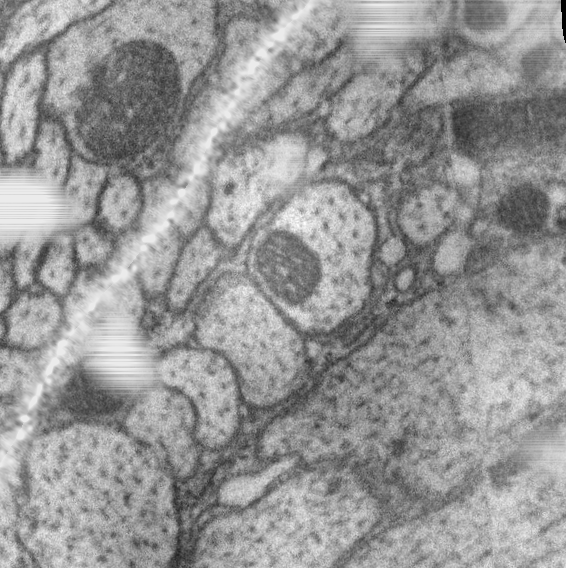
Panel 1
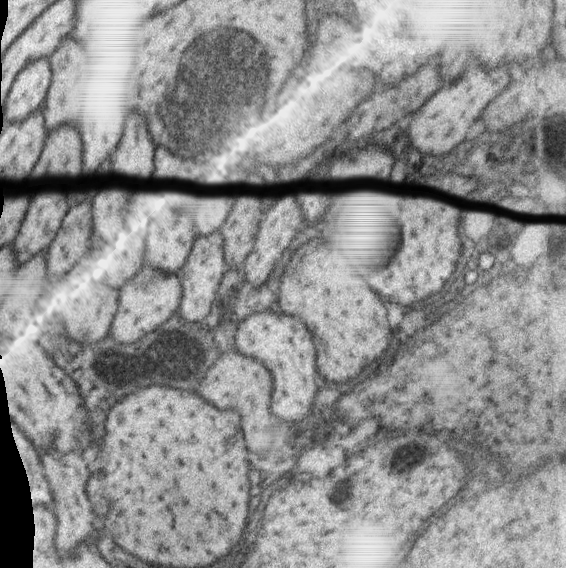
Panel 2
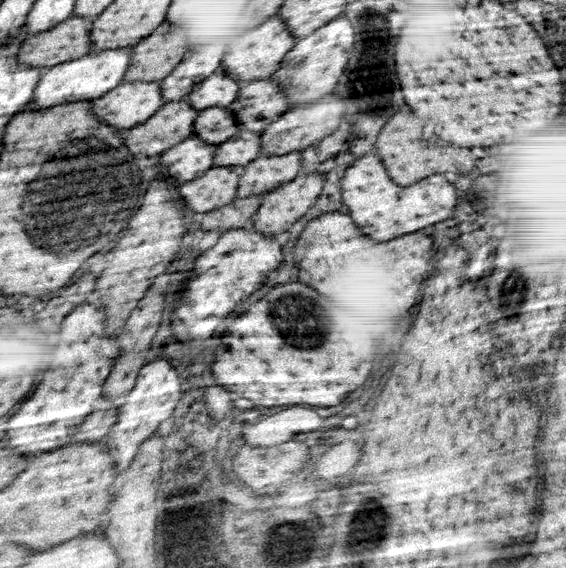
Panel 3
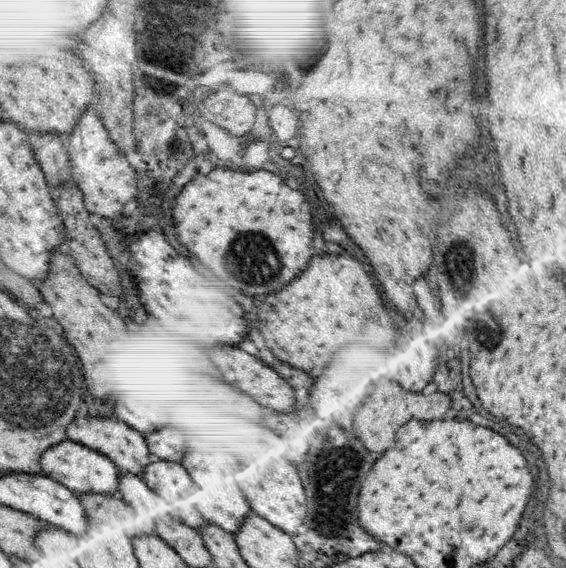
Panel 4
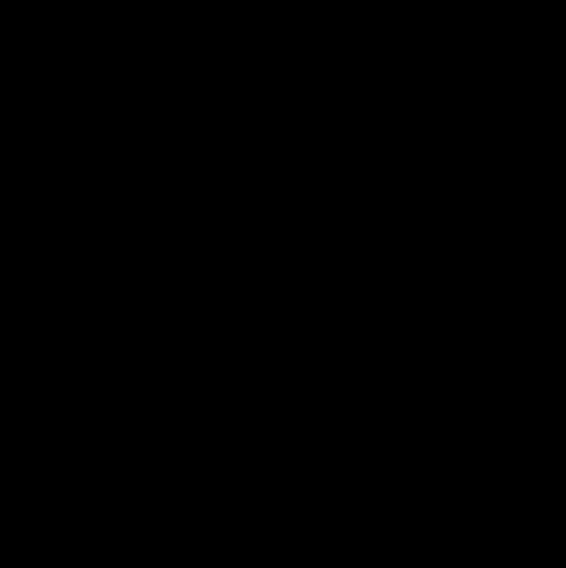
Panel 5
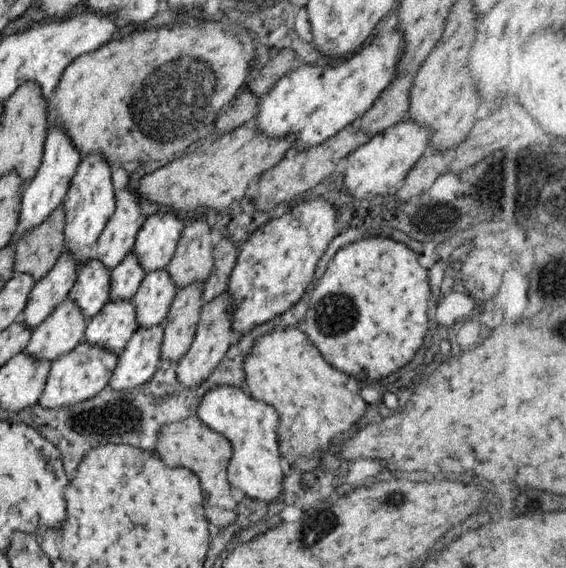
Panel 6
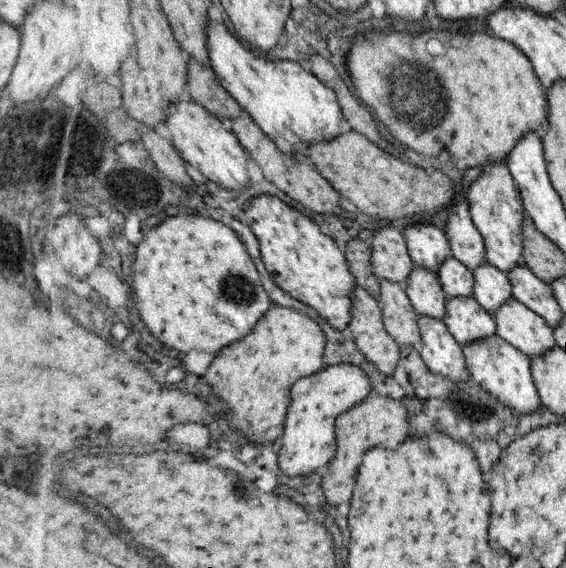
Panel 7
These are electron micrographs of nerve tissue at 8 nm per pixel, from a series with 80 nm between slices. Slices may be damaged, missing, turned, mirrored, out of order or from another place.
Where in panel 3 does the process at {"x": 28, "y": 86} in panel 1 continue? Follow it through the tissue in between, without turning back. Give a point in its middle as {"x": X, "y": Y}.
{"x": 92, "y": 75}

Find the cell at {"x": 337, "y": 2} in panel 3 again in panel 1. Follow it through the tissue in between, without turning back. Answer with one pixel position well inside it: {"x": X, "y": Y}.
{"x": 8, "y": 372}

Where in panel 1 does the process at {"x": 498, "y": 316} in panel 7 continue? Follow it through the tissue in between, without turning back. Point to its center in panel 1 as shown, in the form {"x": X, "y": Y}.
{"x": 35, "y": 313}

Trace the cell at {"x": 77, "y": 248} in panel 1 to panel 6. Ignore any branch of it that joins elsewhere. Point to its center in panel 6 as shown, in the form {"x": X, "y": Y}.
{"x": 125, "y": 278}

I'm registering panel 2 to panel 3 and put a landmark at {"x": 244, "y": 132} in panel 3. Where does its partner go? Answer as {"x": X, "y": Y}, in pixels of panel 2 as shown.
{"x": 190, "y": 227}

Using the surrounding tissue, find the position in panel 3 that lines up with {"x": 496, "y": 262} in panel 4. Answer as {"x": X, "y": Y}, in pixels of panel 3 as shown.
{"x": 545, "y": 315}

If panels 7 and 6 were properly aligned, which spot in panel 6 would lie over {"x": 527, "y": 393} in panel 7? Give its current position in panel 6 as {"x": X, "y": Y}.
{"x": 41, "y": 403}

